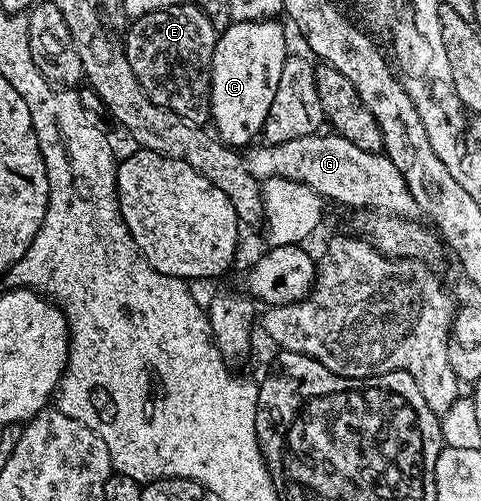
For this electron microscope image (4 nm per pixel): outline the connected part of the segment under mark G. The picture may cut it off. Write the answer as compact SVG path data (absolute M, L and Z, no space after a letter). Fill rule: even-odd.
M318 133L299 137L295 141L283 141L268 145L253 145L244 152L243 158L247 169L259 181L267 179L290 179L296 183L302 183L304 187L310 187L322 200L333 203L342 203L345 207L370 207L373 213L388 213L392 216L413 217L418 214L417 203L411 197L407 181L399 169L384 153L359 149L359 145L351 145L339 134Z

